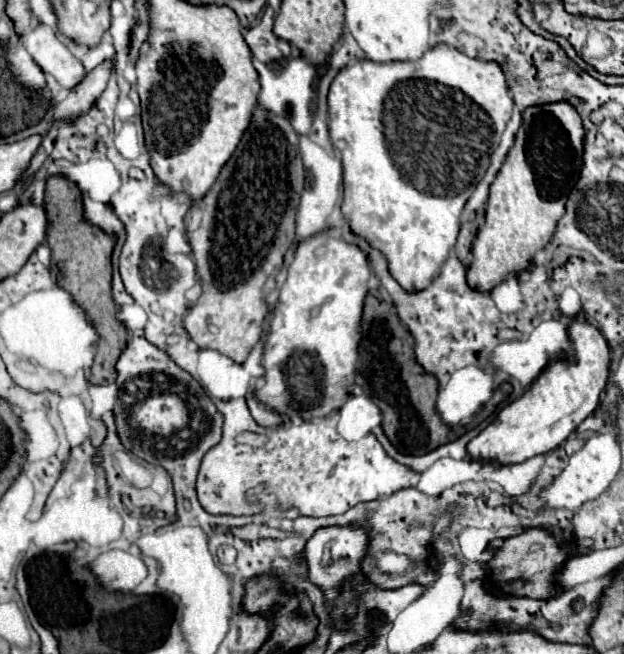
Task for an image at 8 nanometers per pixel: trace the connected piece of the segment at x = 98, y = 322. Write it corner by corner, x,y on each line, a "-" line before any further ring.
48,176
46,180
46,192
44,192
44,210
46,210
46,220
48,220
48,228
46,228
46,242
50,246
52,252
52,270
56,272
56,282
60,288
64,288
74,302
86,312
88,320
94,322
94,328
100,336
98,344
96,344
96,356
94,356
94,364
90,368
90,384
104,384
104,382
114,382
116,380
116,360
126,344
126,328
116,320
116,304
112,302
112,292
110,292
110,282
112,282
112,264
110,264
110,256
112,256
112,248
114,248
114,236
104,234
100,228
84,222
84,214
82,214
82,200
80,200
80,192
76,188
76,184
68,182
64,176

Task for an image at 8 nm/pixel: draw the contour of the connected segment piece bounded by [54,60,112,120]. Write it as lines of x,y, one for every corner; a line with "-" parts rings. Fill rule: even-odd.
106,60
100,66
96,66
92,72
84,76
82,82
78,82
64,102
60,102
54,110
56,120
68,118
68,114
84,114
90,110
90,106
96,102
96,98
104,92
108,78
112,72
112,62

